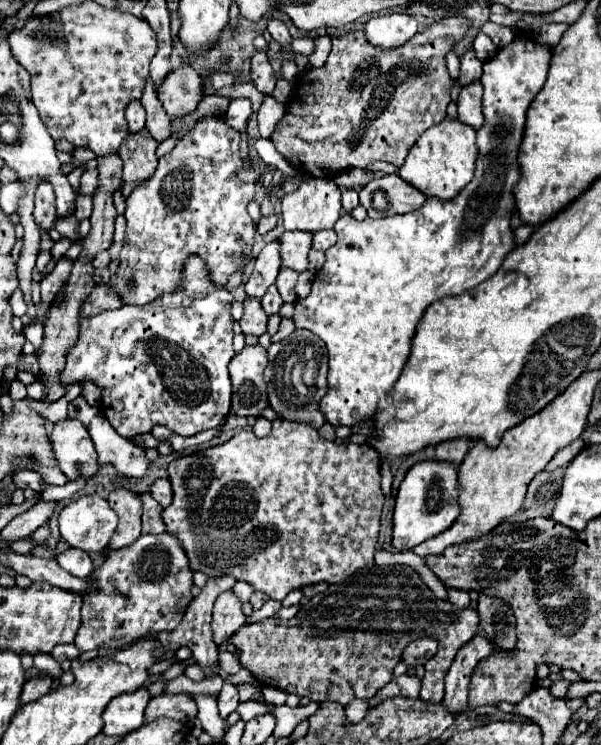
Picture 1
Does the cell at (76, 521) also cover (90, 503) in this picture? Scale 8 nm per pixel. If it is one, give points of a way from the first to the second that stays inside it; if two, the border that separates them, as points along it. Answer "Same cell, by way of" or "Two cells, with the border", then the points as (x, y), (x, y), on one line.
Same cell, by way of (82, 510)

